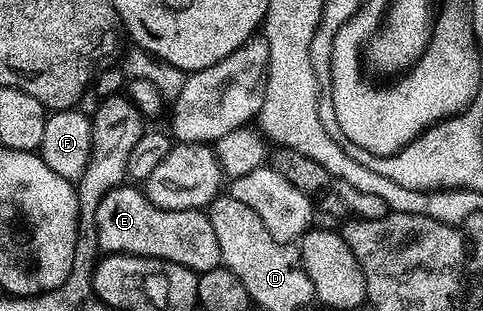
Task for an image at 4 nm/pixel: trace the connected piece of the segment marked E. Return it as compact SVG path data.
M121 186L111 188L102 198L96 211L98 242L104 254L127 254L129 256L153 256L159 260L169 260L181 264L199 274L211 268L221 267L222 261L218 250L218 237L214 235L214 226L210 226L207 211L187 208L186 210L166 210L148 200L143 191Z

